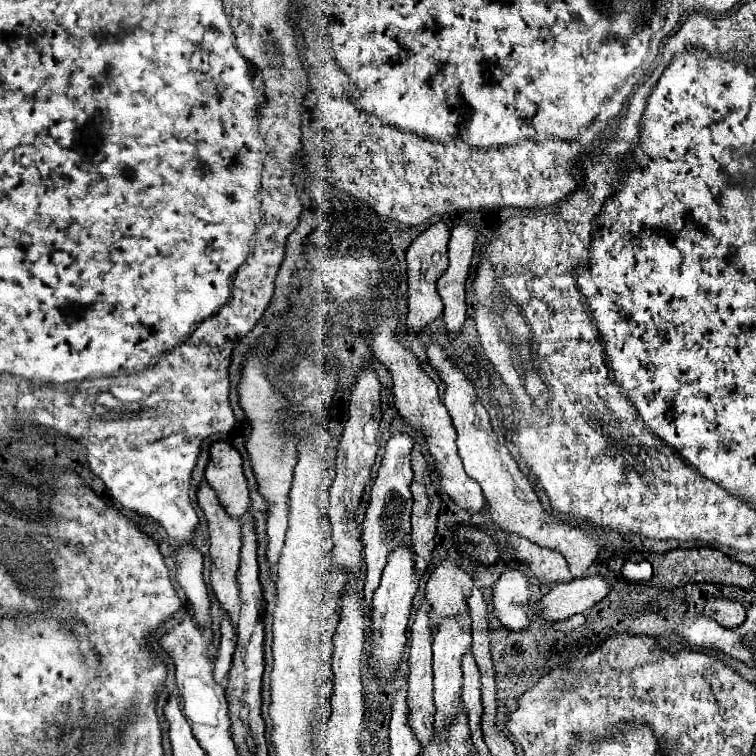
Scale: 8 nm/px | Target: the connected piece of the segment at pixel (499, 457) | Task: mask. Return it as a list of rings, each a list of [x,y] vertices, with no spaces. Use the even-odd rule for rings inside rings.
[[[431,344],[427,350],[427,356],[429,356],[431,364],[441,372],[443,382],[447,384],[443,402],[457,428],[457,454],[463,460],[463,468],[465,468],[467,476],[473,478],[475,482],[479,482],[479,486],[489,502],[489,512],[491,512],[495,524],[501,526],[505,532],[519,534],[539,546],[553,548],[555,552],[563,554],[563,558],[569,564],[571,574],[575,578],[583,578],[585,570],[593,564],[593,560],[601,548],[599,540],[591,538],[585,532],[585,528],[573,528],[567,522],[559,522],[559,520],[551,518],[551,514],[543,510],[527,476],[519,470],[519,466],[517,466],[515,458],[509,454],[509,450],[497,440],[497,436],[491,428],[491,422],[489,422],[489,414],[483,408],[483,404],[479,402],[473,384],[465,378],[465,374],[461,370],[457,370],[453,366],[453,362],[443,354],[441,346]]]

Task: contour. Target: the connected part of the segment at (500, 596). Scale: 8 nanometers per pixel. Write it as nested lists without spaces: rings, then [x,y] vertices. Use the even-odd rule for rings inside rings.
[[[505,570],[493,586],[493,616],[509,630],[523,630],[529,626],[529,610],[523,606],[531,600],[529,578],[521,570]]]

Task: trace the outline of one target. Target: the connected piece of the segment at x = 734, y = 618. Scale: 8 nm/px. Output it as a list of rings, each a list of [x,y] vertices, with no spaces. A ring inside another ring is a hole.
[[[711,598],[705,604],[705,616],[713,618],[725,628],[735,628],[745,620],[745,608],[739,602],[731,602],[727,598]]]

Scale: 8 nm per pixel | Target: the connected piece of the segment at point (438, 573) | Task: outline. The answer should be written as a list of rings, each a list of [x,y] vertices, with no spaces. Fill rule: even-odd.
[[[443,562],[431,572],[425,586],[425,598],[431,604],[431,630],[445,618],[463,616],[467,612],[467,596],[471,596],[471,576],[453,562]]]

